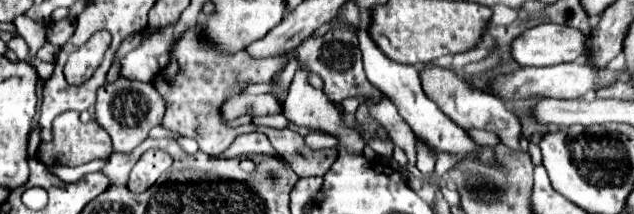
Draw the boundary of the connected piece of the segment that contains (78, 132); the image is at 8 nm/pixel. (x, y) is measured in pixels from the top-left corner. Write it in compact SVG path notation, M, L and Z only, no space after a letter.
M67 111L61 113L55 121L53 121L53 141L51 143L41 143L39 151L37 151L37 159L45 165L67 165L67 167L77 167L95 159L109 159L109 155L113 153L111 149L111 139L107 135L107 131L103 127L99 127L97 121L87 121L81 123L79 113L77 111Z

